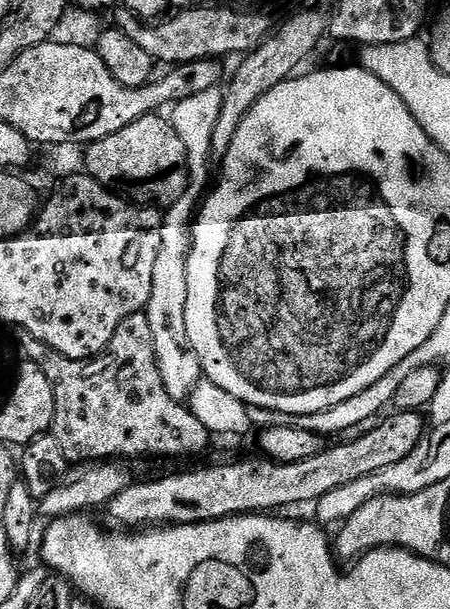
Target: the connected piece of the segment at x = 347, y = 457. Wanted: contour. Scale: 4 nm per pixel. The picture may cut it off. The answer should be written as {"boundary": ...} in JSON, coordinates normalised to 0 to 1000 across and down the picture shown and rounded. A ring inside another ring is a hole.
{"boundary":[[[887,675],[880,677],[880,685],[869,685],[862,691],[844,695],[836,704],[824,706],[811,713],[809,718],[789,718],[782,724],[771,724],[764,731],[744,731],[738,734],[722,734],[716,742],[704,747],[696,747],[696,754],[678,754],[676,757],[662,757],[660,760],[633,760],[631,764],[618,762],[591,754],[573,754],[576,757],[522,757],[516,764],[469,764],[462,770],[429,770],[420,777],[384,777],[376,783],[358,783],[349,790],[322,790],[313,796],[300,796],[300,793],[284,795],[278,806],[269,806],[269,813],[260,813],[251,821],[240,823],[233,831],[233,841],[238,849],[249,856],[249,864],[262,865],[273,872],[309,872],[320,865],[378,865],[382,862],[444,862],[458,856],[489,856],[502,849],[538,849],[542,846],[584,846],[596,839],[638,839],[644,829],[682,829],[689,826],[704,826],[722,813],[731,813],[731,806],[749,806],[758,800],[767,800],[776,793],[784,793],[793,787],[811,787],[820,780],[831,777],[844,777],[856,773],[864,767],[873,767],[882,760],[891,760],[900,755],[911,744],[924,742],[933,734],[931,729],[944,724],[944,708],[940,714],[940,683],[942,680],[931,675]]]}

